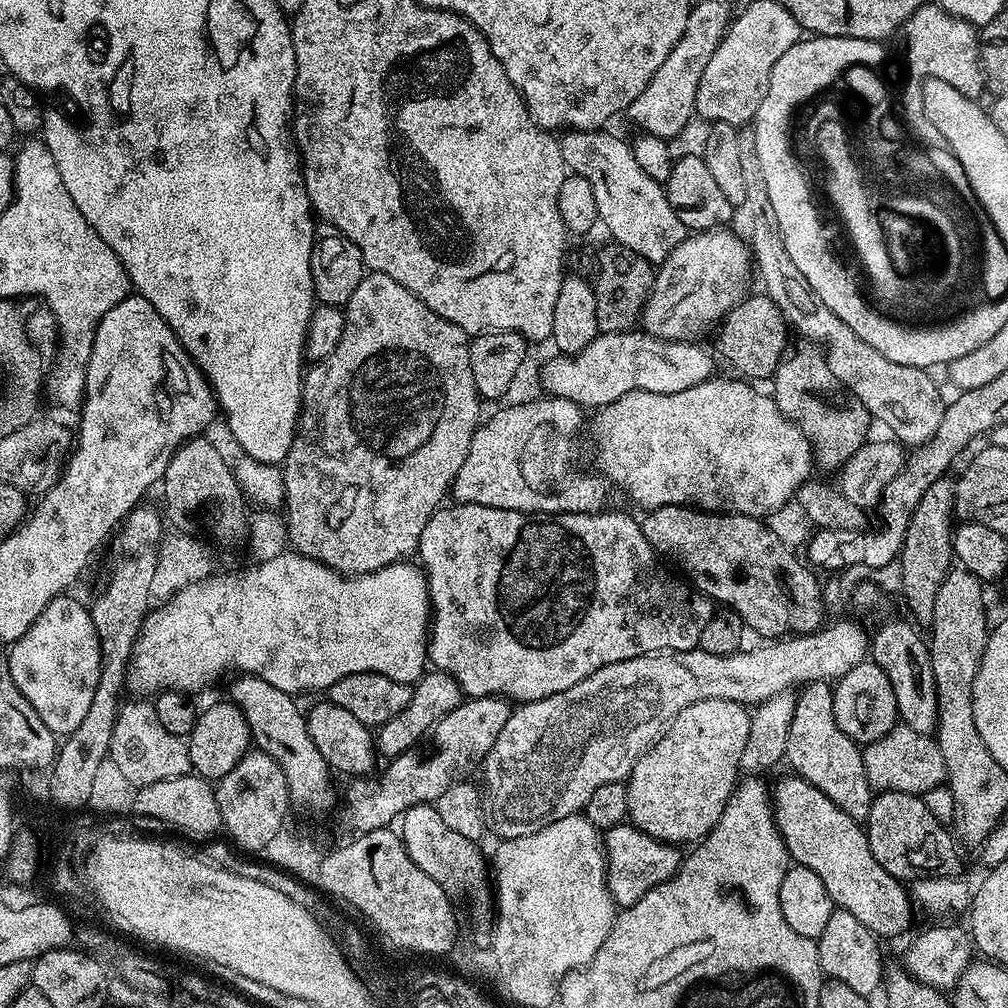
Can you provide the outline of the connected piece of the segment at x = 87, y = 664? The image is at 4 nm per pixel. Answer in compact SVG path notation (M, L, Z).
M72 594L55 596L46 610L38 614L34 626L15 640L11 648L7 658L14 686L38 710L38 718L60 738L78 730L86 710L90 710L90 702L94 702L100 673L100 647L91 611L85 605L83 608Z

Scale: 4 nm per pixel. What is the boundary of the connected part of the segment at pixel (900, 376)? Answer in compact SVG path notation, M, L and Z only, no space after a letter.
M741 127L736 134L738 138L738 151L741 152L741 169L746 185L746 198L742 201L742 214L744 210L750 212L752 232L748 244L756 267L757 275L764 284L765 295L778 306L780 312L787 320L789 327L800 332L803 339L817 344L824 352L826 366L834 373L834 378L842 382L844 388L849 388L866 406L869 417L873 421L881 420L889 428L891 435L901 445L919 446L925 444L930 438L936 436L938 422L942 422L942 414L946 407L945 401L940 401L940 392L931 380L929 373L922 368L902 366L902 362L890 362L890 358L878 354L874 346L862 342L814 290L798 271L798 266L790 259L785 250L785 243L781 240L778 230L778 220L771 205L770 193L767 191L762 165L759 163L756 132L753 127Z

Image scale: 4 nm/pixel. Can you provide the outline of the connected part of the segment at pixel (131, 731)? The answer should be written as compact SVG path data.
M134 698L134 701L125 701L120 712L116 716L114 724L114 733L111 734L109 759L116 764L120 773L131 787L144 787L153 785L154 782L164 781L166 778L176 778L189 775L192 769L192 763L189 758L189 750L187 743L174 734L170 734L168 730L163 729L162 722L158 719L157 710L151 701L144 701L144 698Z

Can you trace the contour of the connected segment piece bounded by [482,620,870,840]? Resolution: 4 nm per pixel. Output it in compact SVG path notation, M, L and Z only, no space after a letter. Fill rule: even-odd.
M840 620L837 624L821 627L815 632L806 633L805 636L789 636L787 638L776 638L771 642L764 642L761 648L752 648L741 650L730 654L729 656L719 656L718 654L706 654L695 647L690 652L669 652L667 650L657 652L650 656L639 656L638 658L630 658L622 662L614 662L599 668L594 674L590 674L590 678L586 678L582 682L578 682L574 686L570 686L570 690L562 690L550 694L541 700L529 700L521 703L519 706L513 707L512 713L508 716L506 726L502 726L502 730L498 734L498 738L494 742L494 746L490 746L490 750L486 754L482 765L484 771L484 786L482 785L482 799L484 818L489 829L492 828L497 832L500 840L513 840L519 836L526 834L534 834L538 830L542 830L546 826L550 826L550 822L558 822L558 818L566 818L583 813L586 802L590 802L594 790L598 790L598 786L606 786L606 782L624 782L632 773L632 767L638 762L641 754L648 751L655 744L657 738L665 732L668 725L671 724L674 717L682 710L686 710L686 706L690 706L694 702L702 702L703 700L733 700L745 706L755 706L764 700L774 698L778 694L795 689L797 686L811 684L813 682L833 682L839 676L844 676L847 672L852 672L859 666L863 660L867 661L870 656L870 636L860 624L855 624L852 620Z

